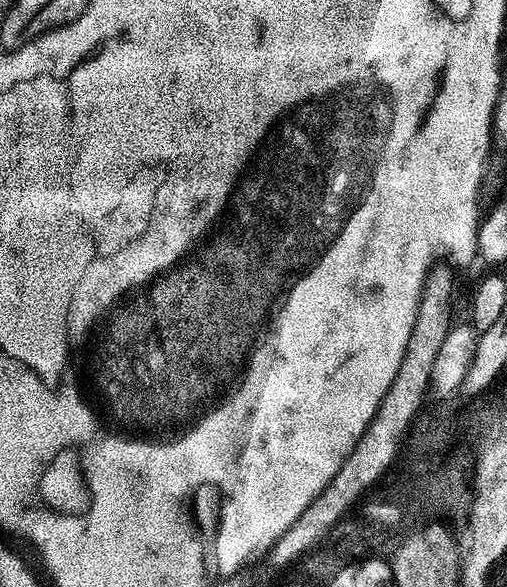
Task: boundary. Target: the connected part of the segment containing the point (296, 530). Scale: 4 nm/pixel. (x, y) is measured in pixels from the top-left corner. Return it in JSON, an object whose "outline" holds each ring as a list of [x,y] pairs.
{"outline":[[[441,266],[430,267],[429,274],[425,277],[415,325],[411,331],[411,341],[407,343],[407,353],[403,355],[399,373],[395,373],[395,381],[391,381],[391,389],[387,389],[375,417],[363,434],[356,438],[349,454],[342,460],[339,473],[326,482],[323,493],[319,493],[319,497],[315,497],[315,501],[311,501],[311,505],[303,509],[295,525],[291,525],[287,533],[279,537],[275,549],[282,553],[279,559],[281,564],[288,566],[291,556],[296,555],[297,551],[301,551],[305,544],[309,544],[315,537],[322,533],[329,535],[333,531],[332,527],[344,515],[346,518],[352,512],[354,504],[390,470],[397,459],[414,419],[422,410],[421,402],[424,401],[425,394],[430,394],[435,353],[439,353],[441,338],[451,323],[448,311],[453,297],[453,271],[449,267]]]}

